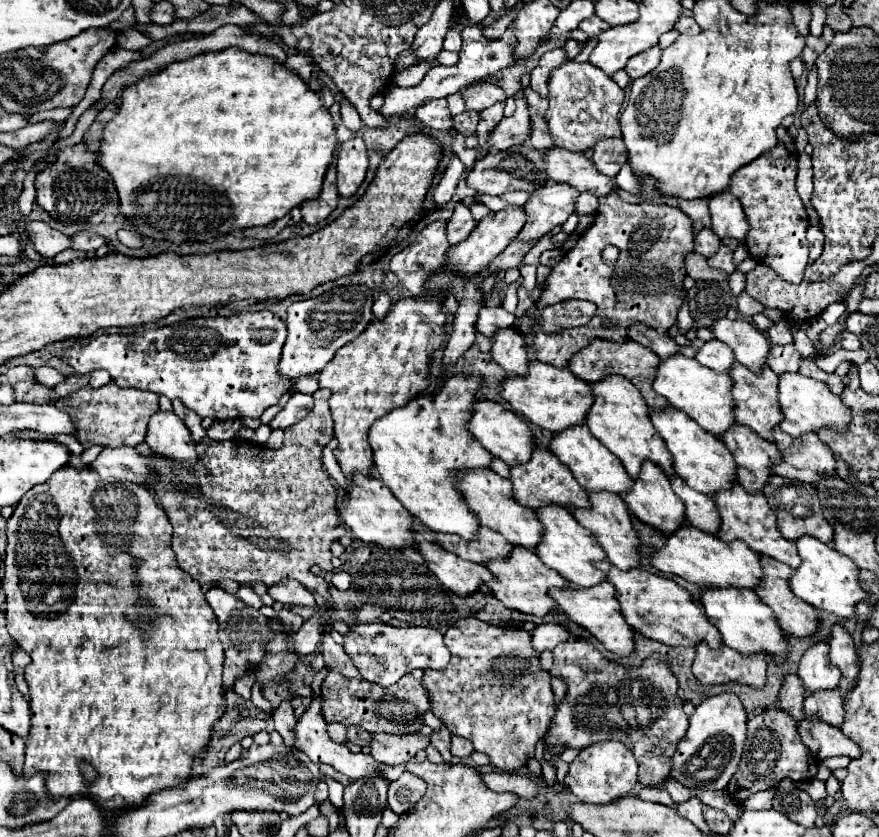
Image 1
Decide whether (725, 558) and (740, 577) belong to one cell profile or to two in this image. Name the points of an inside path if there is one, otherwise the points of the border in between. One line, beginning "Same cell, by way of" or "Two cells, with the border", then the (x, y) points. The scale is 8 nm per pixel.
Same cell, by way of (736, 567)

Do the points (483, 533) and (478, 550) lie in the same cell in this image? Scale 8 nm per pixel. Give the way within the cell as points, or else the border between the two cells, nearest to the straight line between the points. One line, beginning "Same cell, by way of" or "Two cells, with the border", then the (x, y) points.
Same cell, by way of (483, 542)

